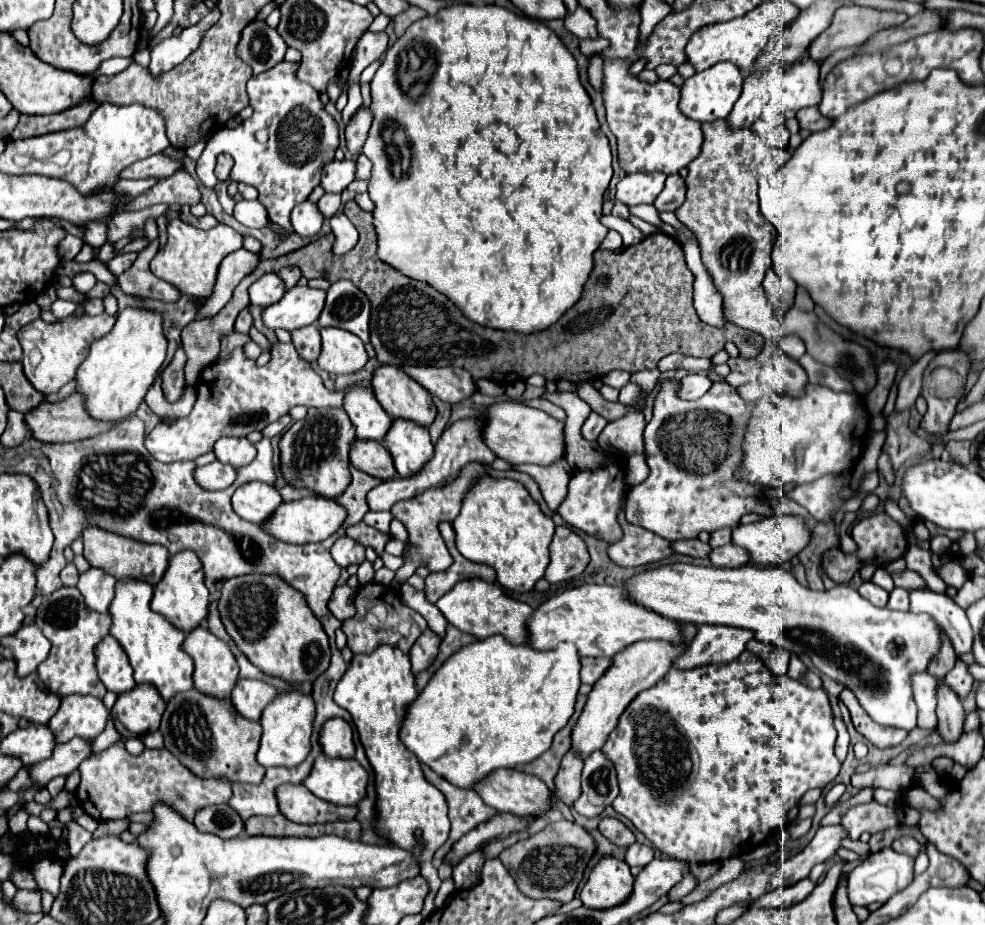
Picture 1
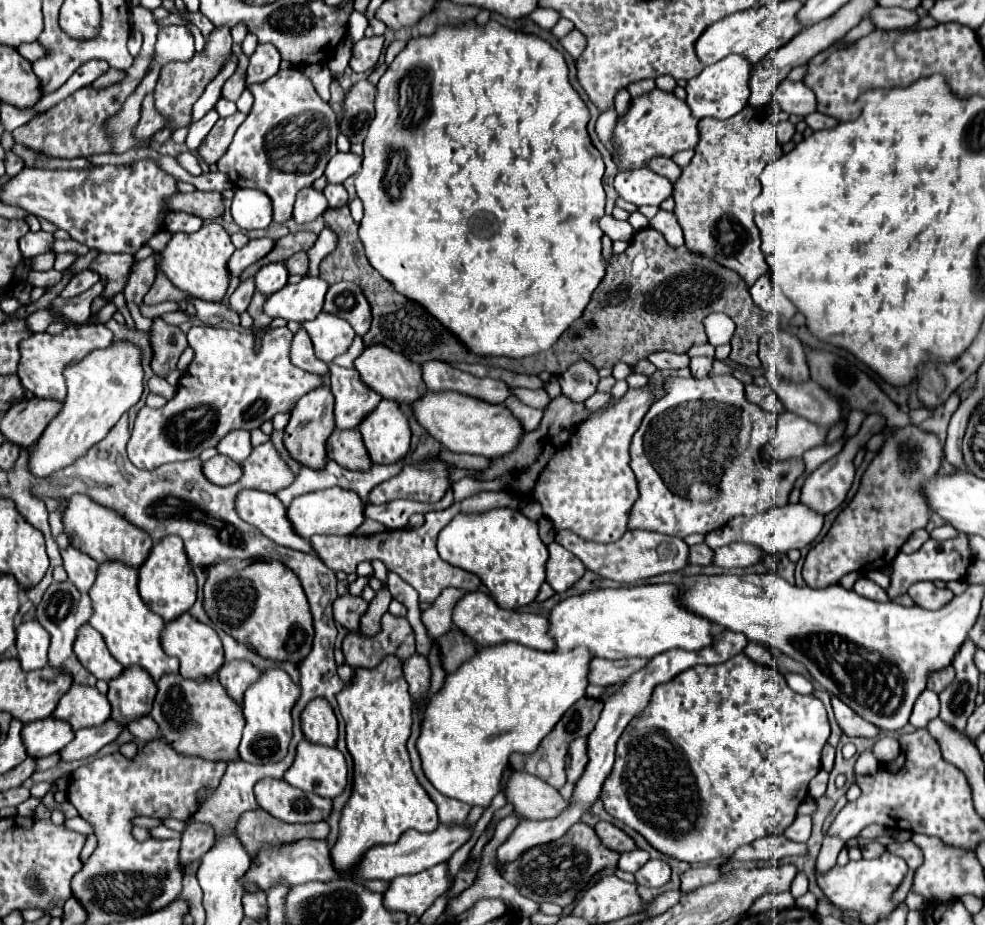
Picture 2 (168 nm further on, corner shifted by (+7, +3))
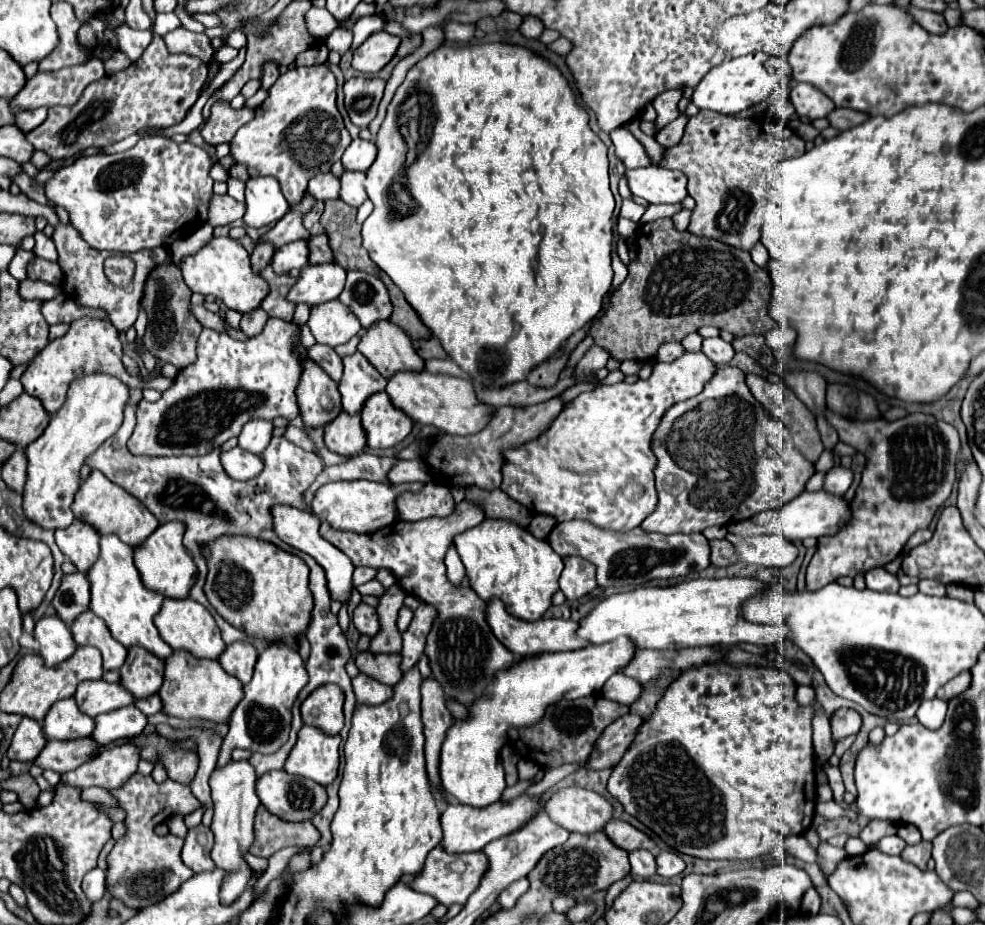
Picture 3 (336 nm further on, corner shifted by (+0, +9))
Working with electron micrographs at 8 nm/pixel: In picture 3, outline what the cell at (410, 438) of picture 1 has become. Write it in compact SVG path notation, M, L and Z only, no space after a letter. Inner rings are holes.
M385 391L371 395L361 409L361 423L367 431L371 449L389 449L401 443L413 427L413 421L397 409Z

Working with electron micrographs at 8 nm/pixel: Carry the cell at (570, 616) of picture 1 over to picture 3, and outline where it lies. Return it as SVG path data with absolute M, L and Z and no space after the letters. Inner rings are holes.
M725 577L725 579L689 579L681 581L671 587L637 587L633 591L623 591L605 597L599 601L581 621L577 629L577 637L589 643L607 643L615 641L617 637L627 637L637 643L637 649L681 649L681 647L709 647L717 643L755 643L755 645L773 645L777 641L787 639L785 625L759 625L749 623L739 617L741 603L761 591L761 583L755 579L741 579L741 577Z

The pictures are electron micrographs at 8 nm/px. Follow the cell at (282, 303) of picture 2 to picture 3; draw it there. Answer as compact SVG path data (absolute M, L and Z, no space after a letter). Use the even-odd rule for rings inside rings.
M337 263L307 265L301 269L299 281L289 289L287 301L293 305L321 305L339 297L345 287L345 269Z

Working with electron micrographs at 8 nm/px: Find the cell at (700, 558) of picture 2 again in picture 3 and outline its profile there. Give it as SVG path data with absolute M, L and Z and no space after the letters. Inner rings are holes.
M719 539L719 541L709 541L711 547L711 565L715 567L729 567L737 561L735 557L735 549L727 539Z

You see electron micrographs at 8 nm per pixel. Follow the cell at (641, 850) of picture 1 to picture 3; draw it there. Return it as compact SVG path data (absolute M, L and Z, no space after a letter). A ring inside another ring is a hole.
M637 849L629 853L631 861L631 873L635 879L649 879L655 875L655 855L645 849Z

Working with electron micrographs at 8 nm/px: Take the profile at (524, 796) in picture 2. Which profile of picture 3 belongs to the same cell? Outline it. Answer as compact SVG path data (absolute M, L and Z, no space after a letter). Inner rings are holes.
M565 787L551 793L543 811L557 825L577 833L595 833L611 819L611 805L607 799L581 787Z

